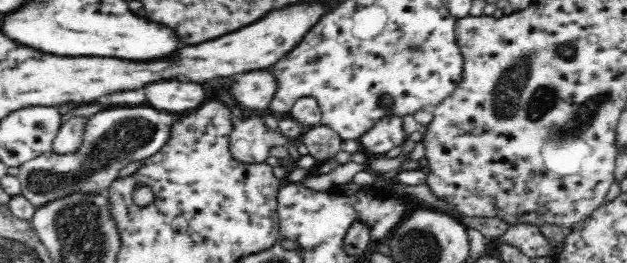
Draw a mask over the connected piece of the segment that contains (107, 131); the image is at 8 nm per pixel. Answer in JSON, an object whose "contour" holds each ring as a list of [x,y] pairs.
{"contour":[[[145,104],[106,107],[85,118],[83,140],[75,152],[57,154],[51,150],[18,167],[22,195],[36,209],[75,193],[105,195],[122,168],[157,154],[167,142],[173,122],[183,118],[184,114],[159,111]]]}

